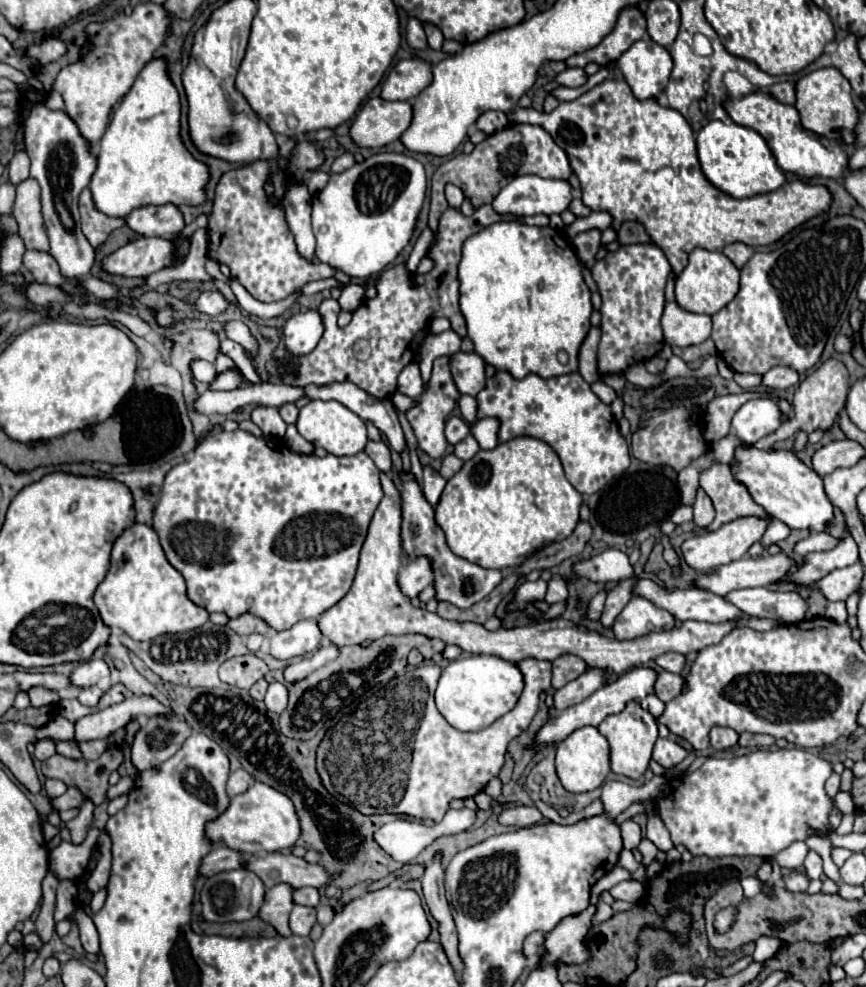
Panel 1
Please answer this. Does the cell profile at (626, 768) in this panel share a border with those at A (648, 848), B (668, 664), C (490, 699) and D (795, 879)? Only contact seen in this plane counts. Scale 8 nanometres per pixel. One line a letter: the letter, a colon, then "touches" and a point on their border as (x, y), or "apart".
A: apart
B: apart
C: apart
D: apart

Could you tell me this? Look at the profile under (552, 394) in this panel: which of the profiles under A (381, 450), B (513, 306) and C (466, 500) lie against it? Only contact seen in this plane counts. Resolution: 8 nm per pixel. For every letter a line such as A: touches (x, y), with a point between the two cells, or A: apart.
A: apart
B: touches (535, 374)
C: touches (557, 456)

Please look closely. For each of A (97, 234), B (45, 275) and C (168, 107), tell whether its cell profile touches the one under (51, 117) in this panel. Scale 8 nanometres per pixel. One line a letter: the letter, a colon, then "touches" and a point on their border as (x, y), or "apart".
A: touches (80, 220)
B: touches (58, 267)
C: touches (93, 171)

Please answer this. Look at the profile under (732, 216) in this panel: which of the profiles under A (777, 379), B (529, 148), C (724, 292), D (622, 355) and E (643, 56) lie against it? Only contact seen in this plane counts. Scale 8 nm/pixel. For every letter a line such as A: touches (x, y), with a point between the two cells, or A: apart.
A: apart
B: touches (551, 138)
C: touches (692, 250)
D: touches (663, 254)
E: touches (632, 92)

